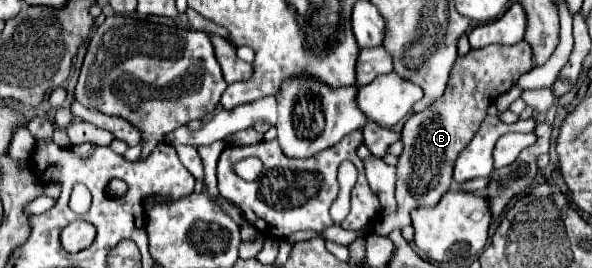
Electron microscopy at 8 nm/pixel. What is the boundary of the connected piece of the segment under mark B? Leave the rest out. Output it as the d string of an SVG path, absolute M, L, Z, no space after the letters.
M526 41L514 45L488 45L472 49L468 55L458 57L450 73L444 97L440 97L430 109L414 113L402 131L404 153L398 159L396 179L396 201L398 211L380 217L374 223L374 233L388 235L396 227L412 223L410 211L420 207L434 207L452 185L452 169L460 151L472 141L480 123L486 117L486 109L496 97L506 93L520 75L534 67L532 49Z

